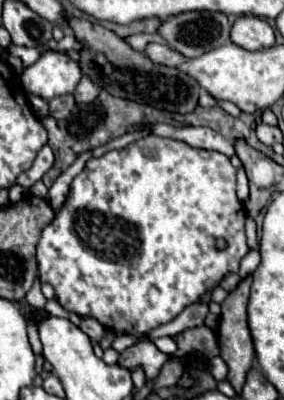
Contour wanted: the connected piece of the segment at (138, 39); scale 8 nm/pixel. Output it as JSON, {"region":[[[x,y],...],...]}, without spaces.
{"region":[[[141,33],[141,35],[129,35],[129,37],[125,37],[125,41],[127,41],[135,51],[143,51],[145,45],[151,43],[151,41],[157,41],[157,43],[161,41],[161,43],[163,43],[161,37],[157,37],[157,35],[145,35],[145,33]]]}

